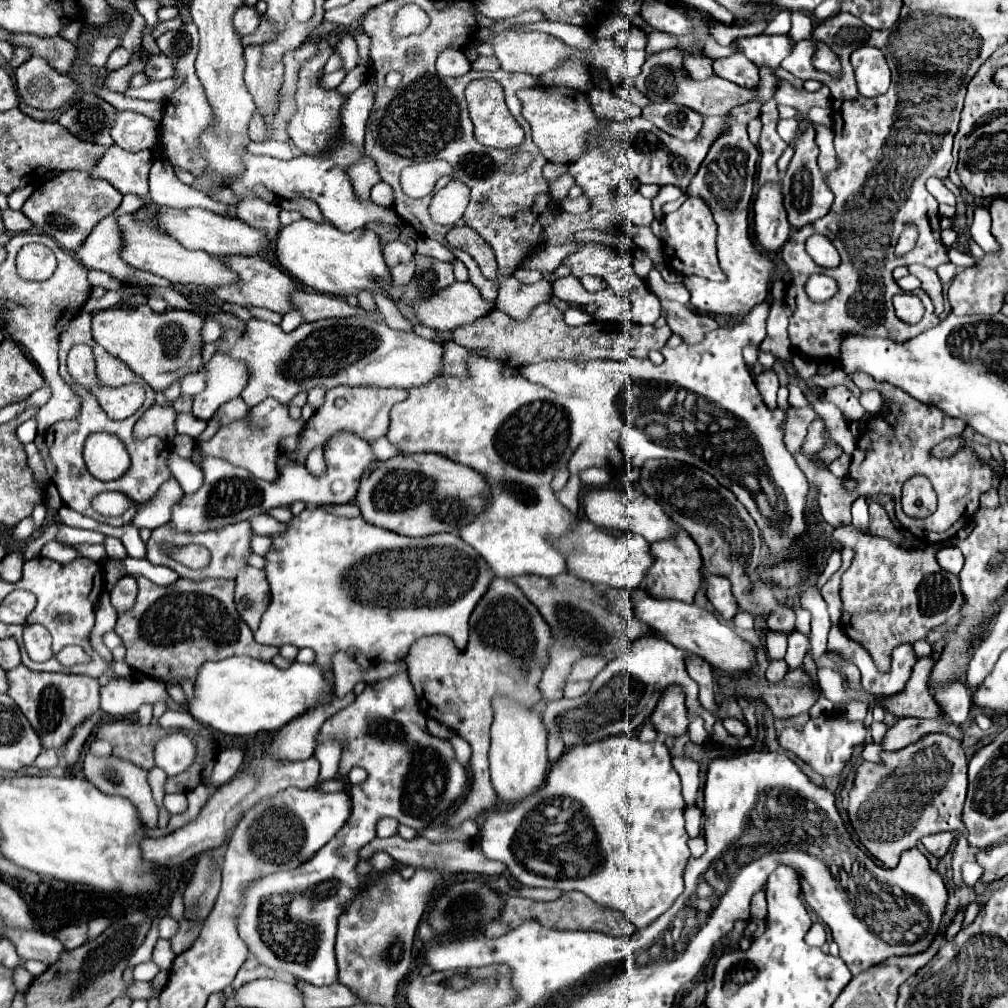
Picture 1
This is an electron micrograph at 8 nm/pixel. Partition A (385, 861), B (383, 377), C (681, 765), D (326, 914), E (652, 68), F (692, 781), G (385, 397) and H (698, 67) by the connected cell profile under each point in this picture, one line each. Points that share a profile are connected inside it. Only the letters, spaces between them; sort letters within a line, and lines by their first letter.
A
B
C F
D
E
G
H

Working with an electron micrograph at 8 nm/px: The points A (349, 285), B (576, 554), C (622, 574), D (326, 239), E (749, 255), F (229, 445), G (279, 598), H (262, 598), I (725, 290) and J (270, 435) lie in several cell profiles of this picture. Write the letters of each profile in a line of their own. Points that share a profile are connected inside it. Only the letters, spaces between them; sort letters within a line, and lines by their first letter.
A D
B C
E I
F J
G
H

